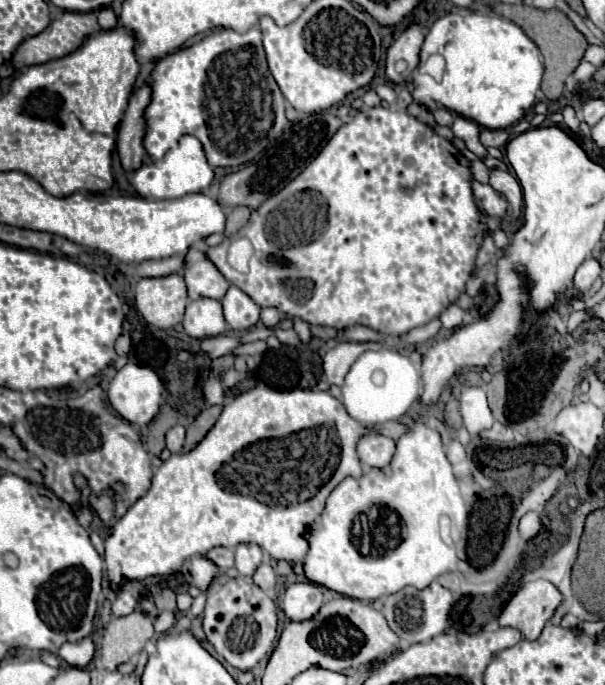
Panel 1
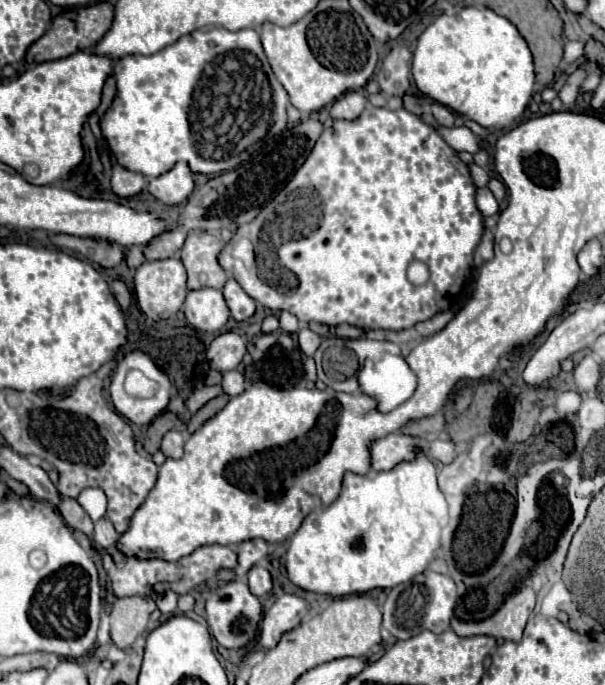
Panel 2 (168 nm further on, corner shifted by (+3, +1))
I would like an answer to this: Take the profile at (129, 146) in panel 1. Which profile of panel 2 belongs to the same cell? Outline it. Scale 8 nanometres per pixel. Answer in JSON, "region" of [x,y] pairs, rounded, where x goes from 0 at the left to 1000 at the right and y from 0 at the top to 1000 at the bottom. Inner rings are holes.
{"region":[[[187,234],[187,254],[183,254],[183,274],[193,286],[220,286],[240,274],[240,257],[230,251],[217,251],[203,245],[193,234]]]}

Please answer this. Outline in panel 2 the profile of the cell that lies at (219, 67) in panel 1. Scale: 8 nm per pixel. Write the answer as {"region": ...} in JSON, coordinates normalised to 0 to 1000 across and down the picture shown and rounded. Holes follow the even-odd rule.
{"region":[[[349,41],[349,44],[322,44],[319,50],[309,50],[302,55],[296,55],[289,64],[263,73],[260,79],[250,82],[233,82],[233,79],[220,79],[220,82],[207,82],[193,88],[190,96],[190,117],[193,117],[193,143],[187,146],[183,158],[177,161],[174,172],[167,175],[167,190],[174,196],[174,207],[177,213],[190,222],[193,236],[200,236],[200,242],[207,242],[210,248],[226,248],[236,257],[260,257],[276,251],[289,236],[296,234],[309,234],[312,245],[319,251],[336,251],[336,254],[359,254],[359,251],[372,251],[372,248],[385,248],[388,242],[395,242],[402,234],[408,234],[421,219],[428,219],[431,207],[445,199],[458,199],[471,181],[474,181],[474,152],[478,152],[478,140],[471,134],[471,128],[458,120],[455,108],[448,105],[448,96],[438,85],[431,58],[428,58],[428,47],[418,41],[405,41],[405,44],[392,44],[392,47],[379,47],[372,41]]]}

